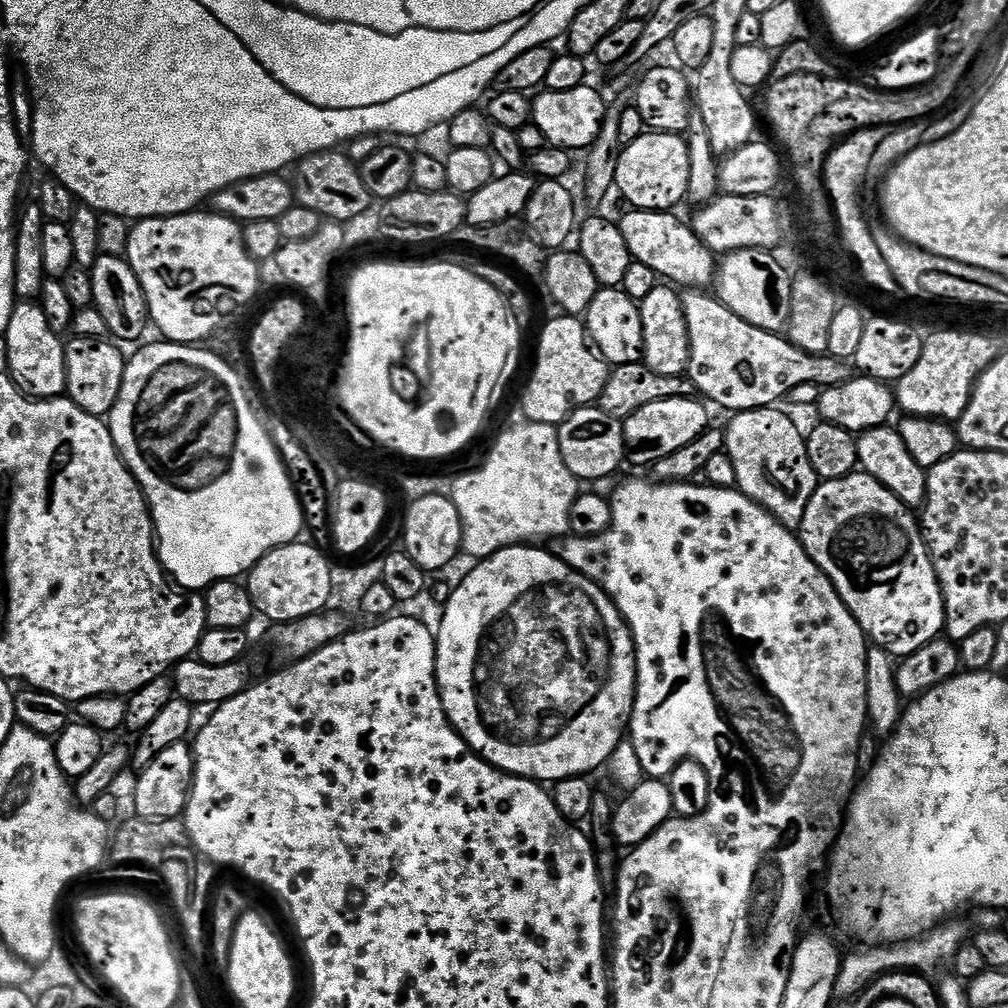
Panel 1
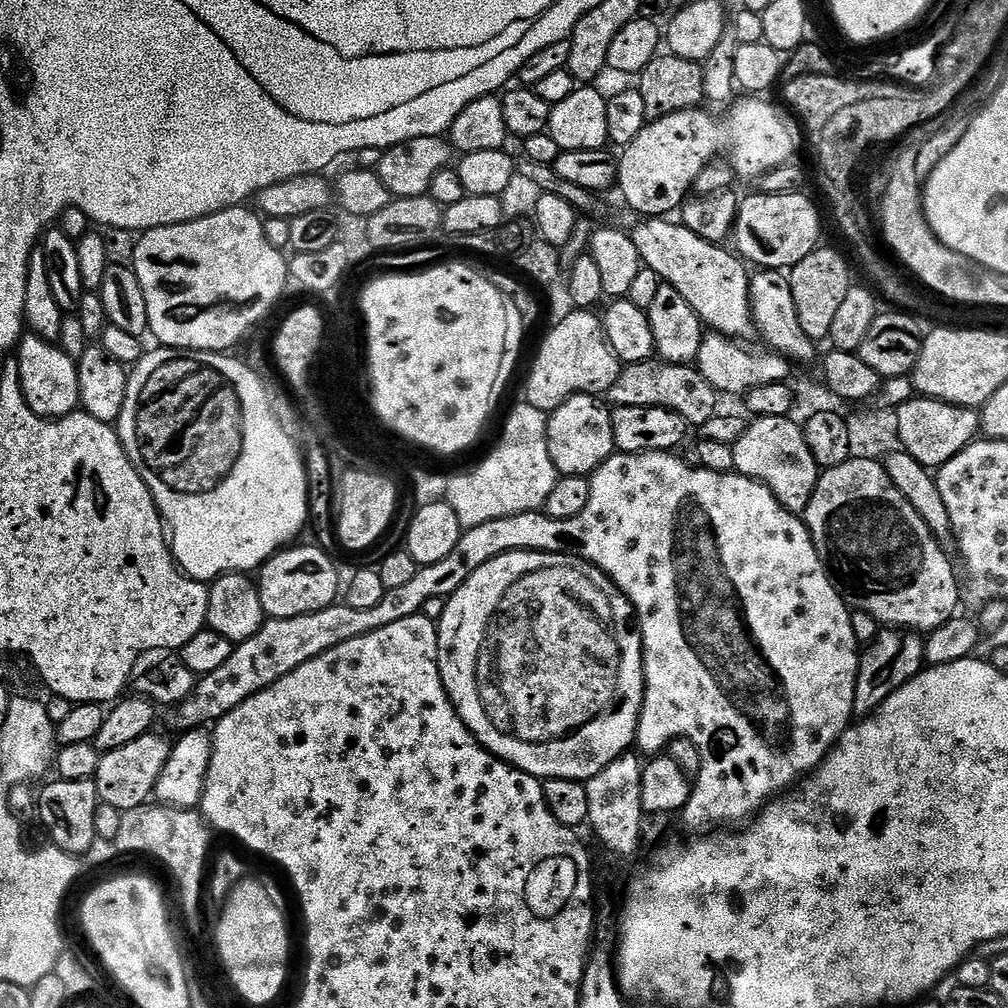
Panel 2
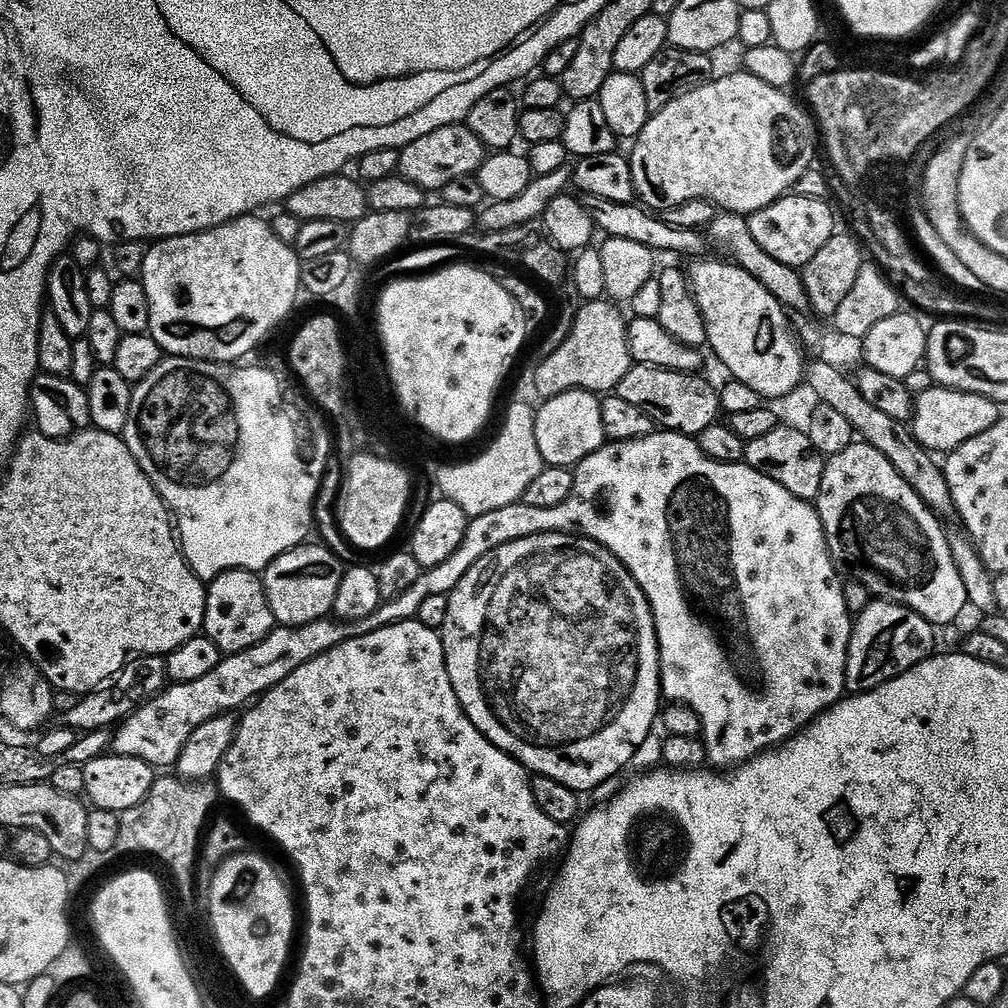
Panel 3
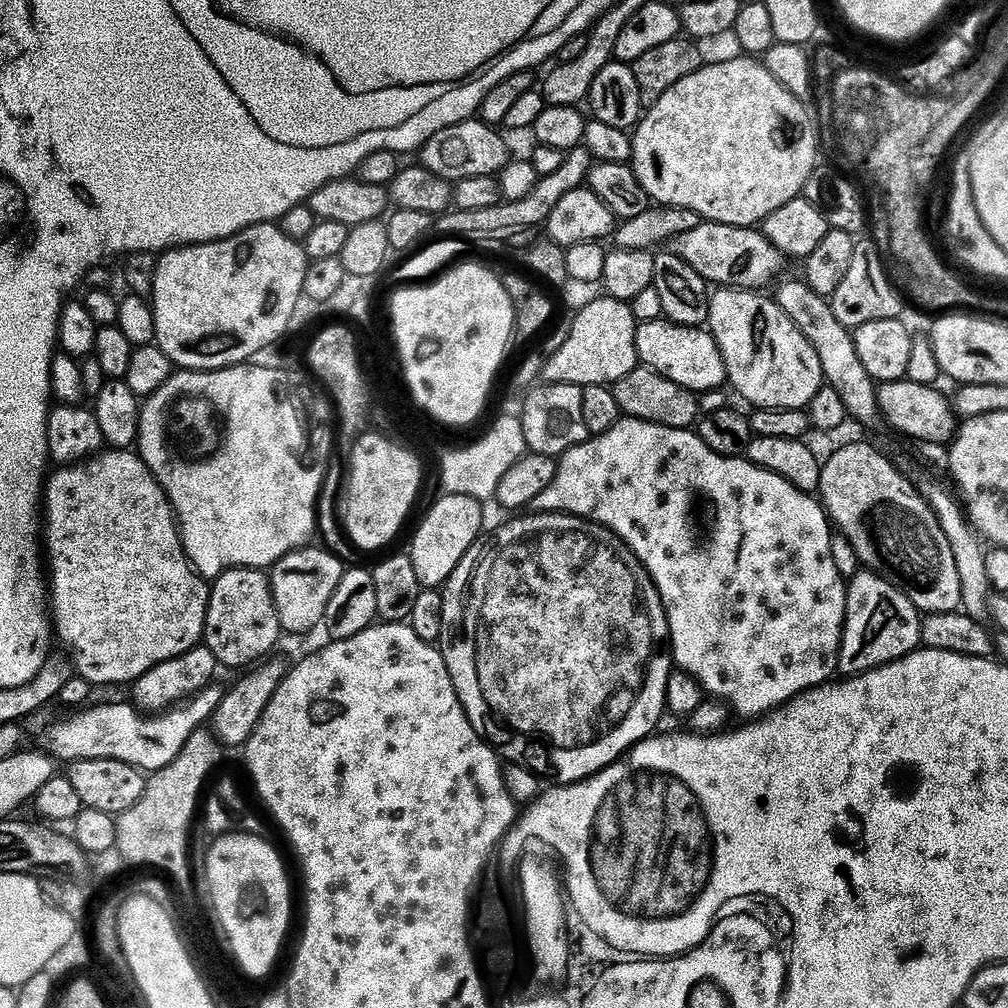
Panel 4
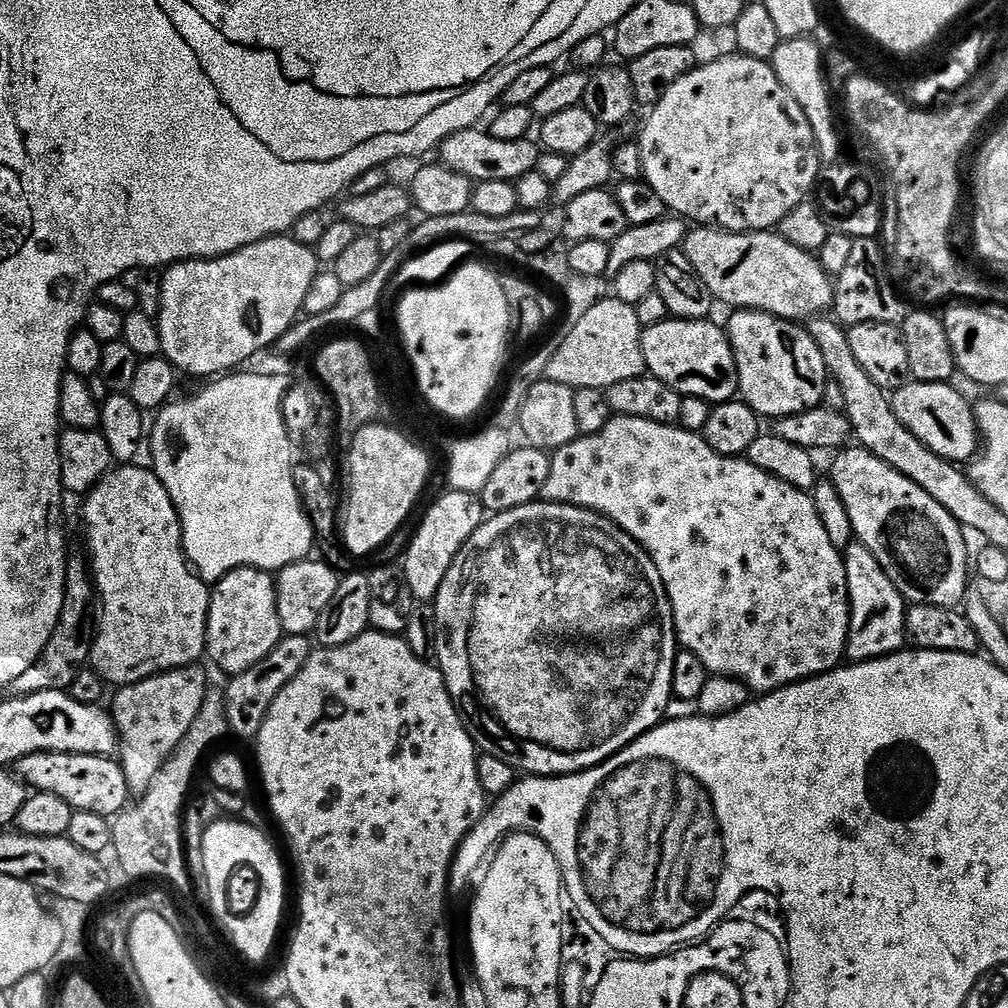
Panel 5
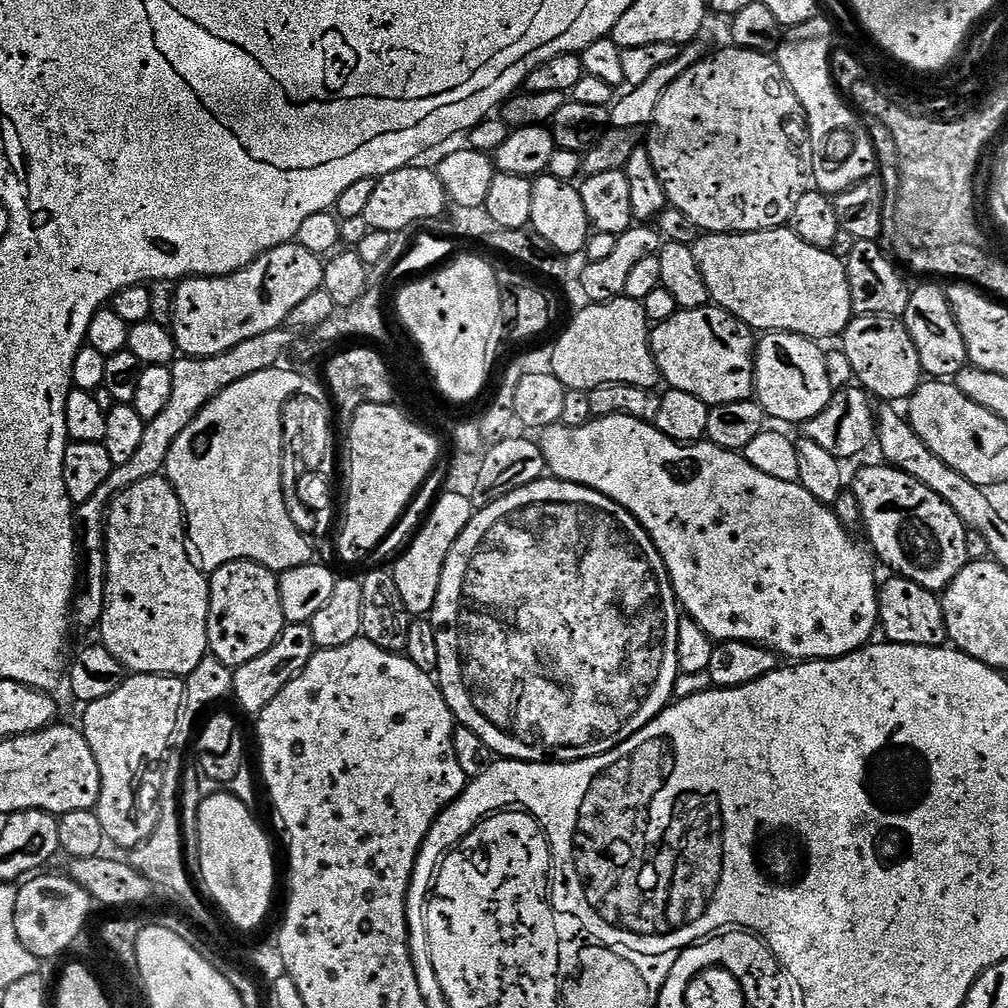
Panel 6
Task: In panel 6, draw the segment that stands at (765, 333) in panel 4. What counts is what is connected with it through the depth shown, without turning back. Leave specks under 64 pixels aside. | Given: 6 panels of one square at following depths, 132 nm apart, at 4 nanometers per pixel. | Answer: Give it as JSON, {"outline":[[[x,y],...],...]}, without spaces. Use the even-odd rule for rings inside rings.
{"outline":[[[769,332],[759,337],[755,362],[754,396],[771,419],[773,416],[800,426],[826,410],[834,390],[826,374],[824,352],[817,341],[793,332]]]}

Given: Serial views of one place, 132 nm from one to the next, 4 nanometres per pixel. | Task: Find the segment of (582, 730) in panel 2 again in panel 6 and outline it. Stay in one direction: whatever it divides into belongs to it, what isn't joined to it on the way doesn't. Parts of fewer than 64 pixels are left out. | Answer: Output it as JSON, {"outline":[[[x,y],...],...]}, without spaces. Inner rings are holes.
{"outline":[[[541,478],[530,486],[522,486],[510,494],[498,498],[495,502],[488,505],[487,508],[479,509],[478,514],[473,515],[472,521],[462,530],[462,534],[456,539],[450,554],[446,558],[446,566],[442,570],[442,582],[438,586],[438,598],[434,602],[430,613],[430,621],[435,628],[437,638],[437,666],[439,668],[438,680],[440,690],[444,693],[445,700],[448,701],[453,709],[473,708],[473,712],[464,712],[461,716],[459,713],[459,723],[468,727],[474,734],[482,738],[482,742],[497,757],[510,760],[531,760],[533,762],[567,762],[601,756],[610,750],[614,750],[619,744],[626,742],[634,734],[638,734],[638,730],[642,730],[658,713],[664,711],[669,704],[673,703],[674,695],[672,696],[672,691],[676,688],[676,679],[681,679],[682,676],[680,663],[678,662],[678,626],[680,625],[681,615],[682,609],[676,599],[676,592],[672,589],[672,579],[668,573],[668,568],[664,565],[664,560],[661,558],[659,550],[654,546],[650,534],[636,521],[634,514],[630,514],[625,508],[618,506],[618,502],[598,494],[598,490],[590,490],[586,486],[575,484],[574,482],[566,482],[565,480]],[[460,660],[464,660],[464,684],[468,688],[460,688]]]}

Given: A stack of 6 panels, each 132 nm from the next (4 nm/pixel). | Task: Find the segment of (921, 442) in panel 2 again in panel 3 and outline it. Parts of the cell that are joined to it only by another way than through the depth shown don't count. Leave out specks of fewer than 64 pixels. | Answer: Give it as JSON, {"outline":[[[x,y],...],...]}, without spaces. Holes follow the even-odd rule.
{"outline":[[[933,386],[925,392],[915,393],[910,431],[921,448],[933,454],[939,452],[947,454],[962,446],[962,442],[970,442],[970,438],[986,434],[986,430],[990,430],[990,426],[997,424],[1000,419],[1002,419],[1002,408],[995,400],[986,398],[982,394]]]}

